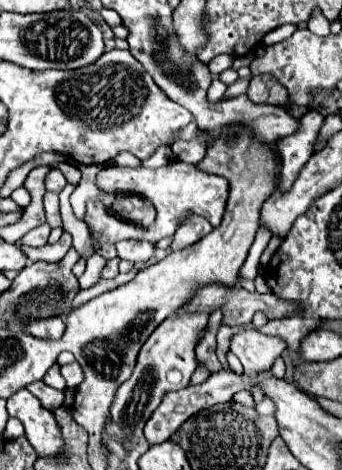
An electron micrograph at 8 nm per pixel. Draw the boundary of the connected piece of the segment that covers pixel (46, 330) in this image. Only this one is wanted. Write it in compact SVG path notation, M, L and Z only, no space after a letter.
M45 318L45 320L33 320L29 322L27 330L37 336L37 338L51 338L51 340L59 340L63 336L65 324L61 318Z

